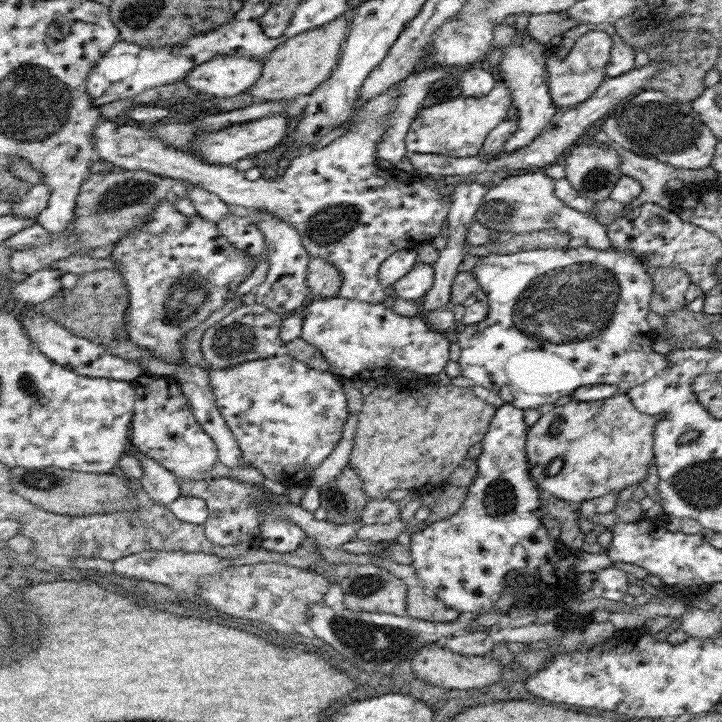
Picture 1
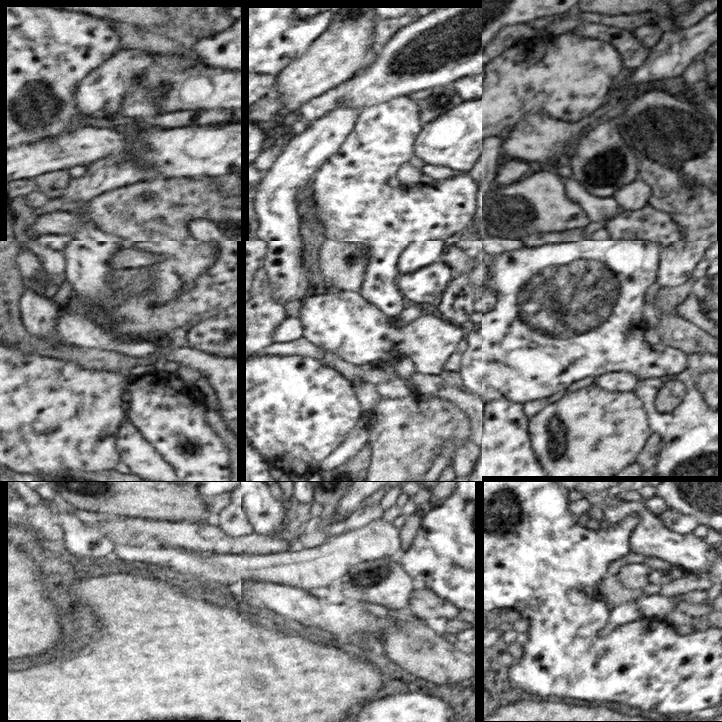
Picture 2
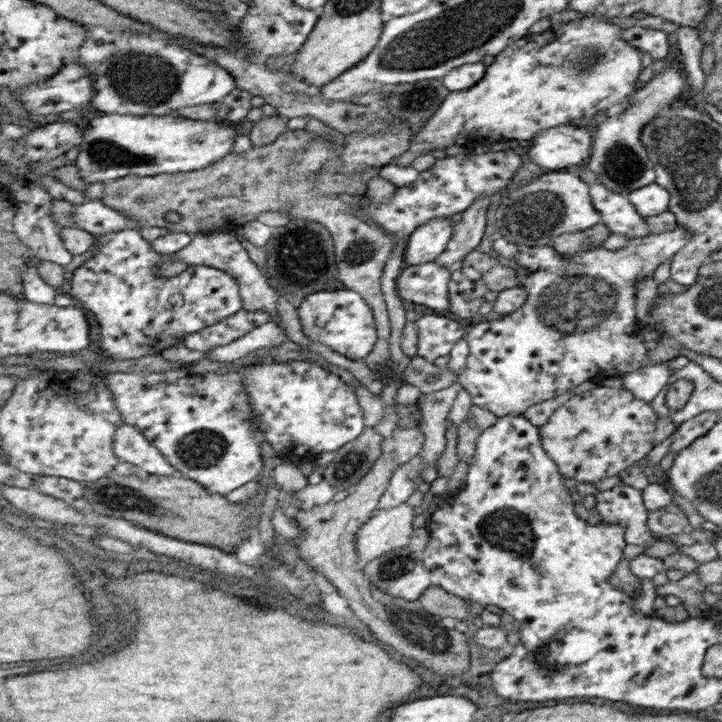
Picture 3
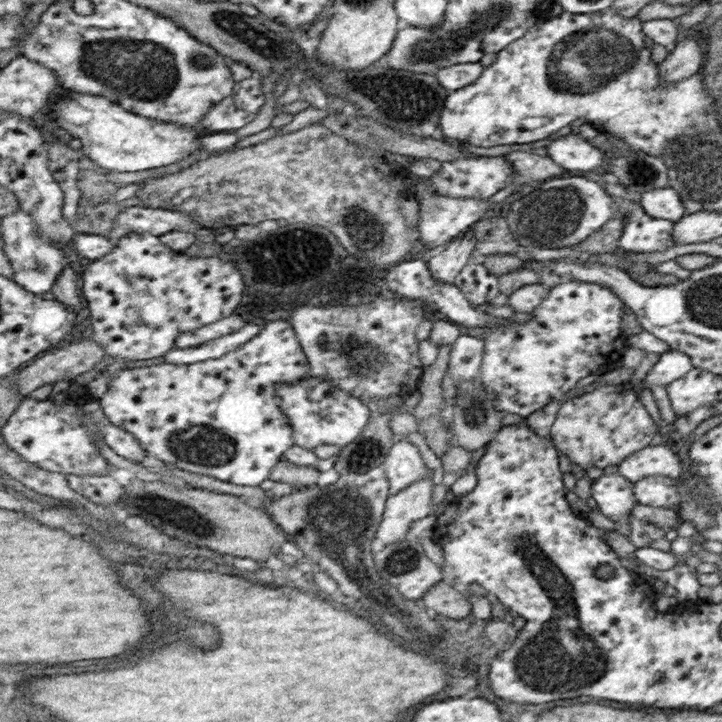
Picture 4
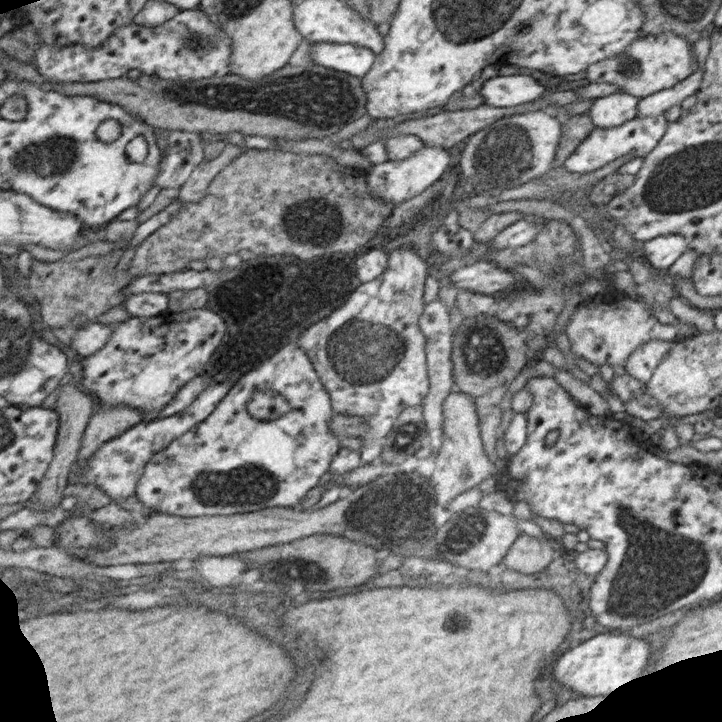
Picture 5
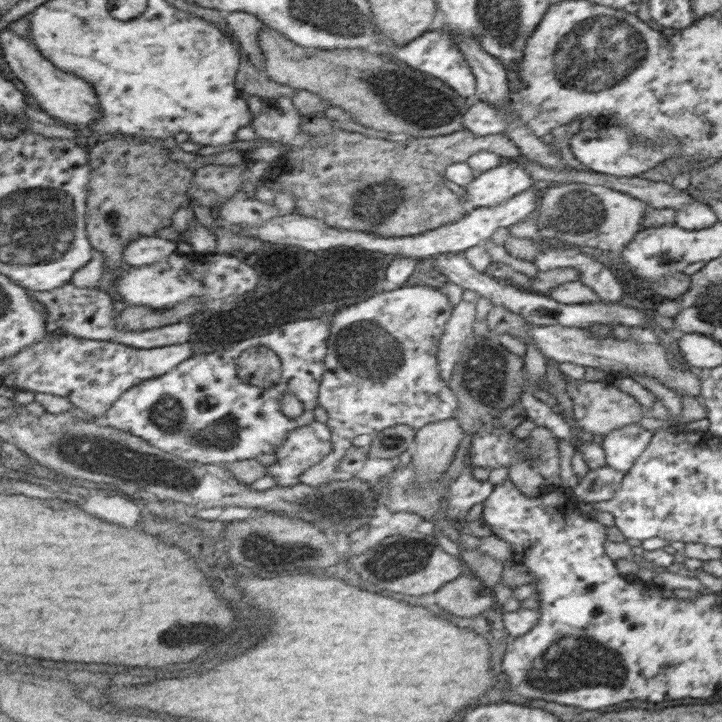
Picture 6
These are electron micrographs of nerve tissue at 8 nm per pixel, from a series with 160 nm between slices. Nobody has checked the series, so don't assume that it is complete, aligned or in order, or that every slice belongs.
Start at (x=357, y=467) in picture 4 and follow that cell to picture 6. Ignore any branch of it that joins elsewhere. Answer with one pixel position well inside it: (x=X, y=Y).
(x=391, y=443)

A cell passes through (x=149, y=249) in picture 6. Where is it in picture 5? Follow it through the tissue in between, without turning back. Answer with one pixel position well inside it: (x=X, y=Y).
(x=88, y=339)

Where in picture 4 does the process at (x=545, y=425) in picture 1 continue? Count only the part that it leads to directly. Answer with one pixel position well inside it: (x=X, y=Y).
(x=589, y=443)

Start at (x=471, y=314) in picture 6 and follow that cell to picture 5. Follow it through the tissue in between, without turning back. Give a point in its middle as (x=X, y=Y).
(x=435, y=324)

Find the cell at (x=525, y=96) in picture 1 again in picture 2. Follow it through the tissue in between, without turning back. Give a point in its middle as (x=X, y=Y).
(x=537, y=138)

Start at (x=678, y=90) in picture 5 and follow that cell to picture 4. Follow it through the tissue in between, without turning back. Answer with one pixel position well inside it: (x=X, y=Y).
(x=701, y=227)

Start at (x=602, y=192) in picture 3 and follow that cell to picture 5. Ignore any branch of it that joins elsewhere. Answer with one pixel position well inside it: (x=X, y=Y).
(x=602, y=147)

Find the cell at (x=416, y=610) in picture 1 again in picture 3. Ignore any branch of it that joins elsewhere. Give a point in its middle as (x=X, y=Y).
(x=437, y=601)

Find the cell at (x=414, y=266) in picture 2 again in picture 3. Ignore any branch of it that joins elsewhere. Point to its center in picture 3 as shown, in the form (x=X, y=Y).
(x=428, y=242)

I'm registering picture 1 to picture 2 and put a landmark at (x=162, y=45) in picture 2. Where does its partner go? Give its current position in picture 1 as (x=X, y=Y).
(x=156, y=38)

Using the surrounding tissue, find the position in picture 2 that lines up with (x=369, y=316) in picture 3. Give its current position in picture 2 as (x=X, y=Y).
(x=374, y=315)

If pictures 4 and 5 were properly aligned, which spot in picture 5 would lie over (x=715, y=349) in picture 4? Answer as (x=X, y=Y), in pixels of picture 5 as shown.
(x=690, y=230)

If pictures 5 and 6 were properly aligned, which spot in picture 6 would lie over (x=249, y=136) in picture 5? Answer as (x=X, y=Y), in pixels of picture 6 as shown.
(x=332, y=111)

